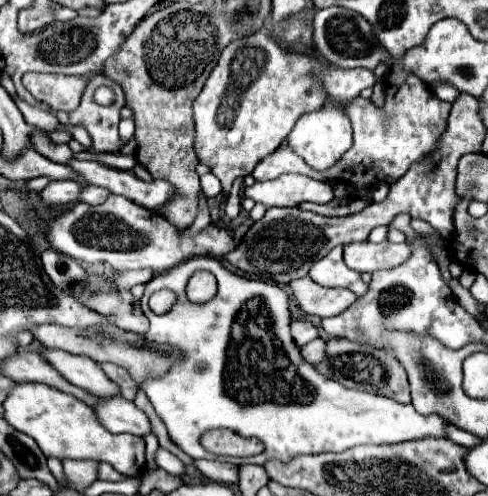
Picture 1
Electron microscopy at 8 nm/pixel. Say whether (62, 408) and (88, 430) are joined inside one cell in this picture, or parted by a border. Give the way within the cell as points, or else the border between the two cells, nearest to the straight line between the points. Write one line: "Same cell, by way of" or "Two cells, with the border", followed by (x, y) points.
Same cell, by way of (75, 423)

